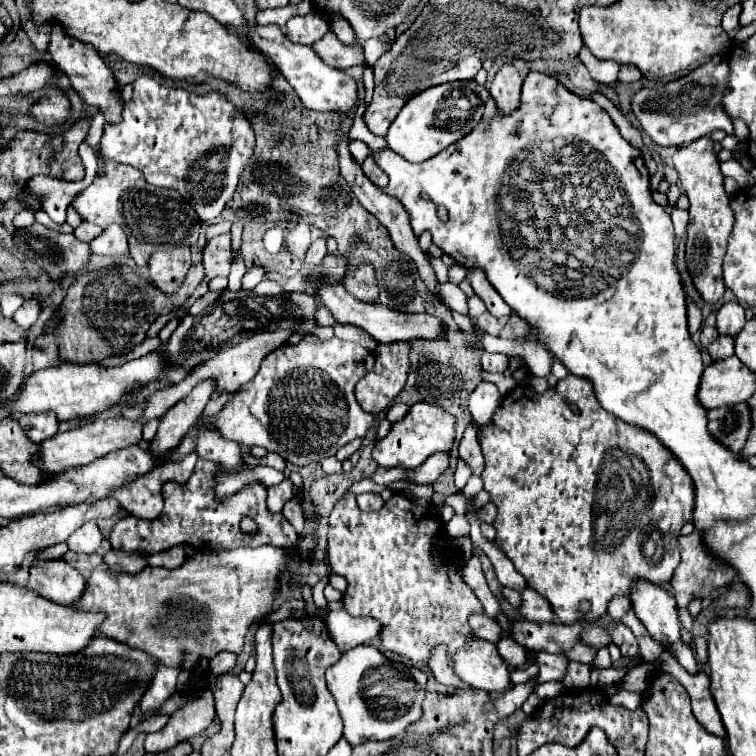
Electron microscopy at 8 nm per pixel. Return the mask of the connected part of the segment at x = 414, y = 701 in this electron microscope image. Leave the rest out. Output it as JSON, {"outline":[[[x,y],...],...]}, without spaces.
{"outline":[[[361,644],[343,652],[339,662],[327,668],[325,680],[345,724],[345,740],[355,746],[357,740],[383,742],[403,734],[423,714],[427,678],[429,674],[423,668],[405,668],[401,662],[389,660],[371,644]]]}

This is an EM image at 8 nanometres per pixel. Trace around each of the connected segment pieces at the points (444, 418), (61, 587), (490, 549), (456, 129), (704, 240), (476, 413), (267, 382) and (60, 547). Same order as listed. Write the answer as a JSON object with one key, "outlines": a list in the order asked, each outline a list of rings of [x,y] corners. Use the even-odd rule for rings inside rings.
{"outlines":[[[[417,402],[409,408],[407,416],[391,426],[391,432],[377,440],[373,446],[373,460],[383,468],[417,468],[431,454],[445,448],[445,452],[453,446],[453,416],[445,414],[439,406],[429,406],[425,402]]],[[[37,560],[29,570],[29,588],[63,606],[75,606],[85,584],[85,576],[63,560]]],[[[467,514],[465,518],[467,518],[469,526],[471,526],[471,542],[475,542],[475,544],[489,556],[489,560],[491,560],[491,564],[493,564],[493,568],[495,568],[495,574],[497,574],[497,578],[499,578],[499,582],[501,582],[503,586],[507,586],[507,588],[517,590],[517,592],[525,590],[525,588],[527,588],[527,582],[525,582],[525,578],[513,568],[511,560],[509,560],[493,542],[489,542],[489,540],[485,540],[485,538],[481,536],[479,520],[477,520],[475,516],[471,516],[471,514]]],[[[451,82],[423,90],[403,106],[399,116],[391,124],[385,138],[387,146],[409,162],[423,162],[439,154],[449,144],[469,134],[473,126],[477,126],[477,122],[483,116],[485,96],[487,96],[485,88],[477,86],[475,82]],[[469,96],[473,96],[473,102],[469,100]]],[[[705,136],[689,146],[681,146],[673,154],[675,170],[679,172],[681,186],[691,202],[689,206],[689,226],[687,226],[687,270],[693,278],[693,286],[697,288],[701,300],[705,304],[715,304],[725,294],[725,284],[721,276],[721,264],[727,248],[727,238],[733,228],[733,210],[729,206],[729,196],[723,188],[723,174],[719,170],[719,160],[713,152],[713,142]]],[[[481,382],[469,396],[469,412],[475,424],[487,422],[489,414],[493,414],[493,410],[497,410],[499,404],[501,404],[501,394],[497,386],[491,386],[489,382]]],[[[331,338],[327,342],[299,340],[295,344],[285,344],[279,350],[273,350],[273,354],[269,354],[269,358],[261,362],[261,370],[257,372],[253,382],[241,386],[241,390],[237,390],[237,394],[231,396],[231,400],[223,406],[223,410],[217,416],[211,416],[193,426],[187,438],[169,456],[181,458],[187,452],[195,450],[195,434],[201,426],[217,428],[225,438],[245,446],[263,446],[267,452],[275,452],[295,466],[317,464],[329,456],[335,456],[339,448],[343,448],[347,442],[355,438],[363,438],[367,430],[373,426],[373,416],[365,414],[355,400],[355,384],[367,374],[369,354],[371,352],[361,348],[359,344],[345,342],[339,338]]],[[[62,542],[43,550],[42,555],[47,559],[58,559],[61,558],[68,550],[66,542]]]]}

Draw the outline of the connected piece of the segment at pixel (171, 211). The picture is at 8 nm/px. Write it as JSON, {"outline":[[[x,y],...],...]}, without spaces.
{"outline":[[[103,158],[103,172],[81,190],[69,204],[85,222],[97,226],[119,224],[127,234],[129,254],[139,268],[147,266],[147,260],[157,250],[169,250],[175,246],[175,234],[199,234],[199,222],[195,210],[175,192],[167,188],[157,188],[145,182],[141,170],[125,164],[117,164],[111,158]]]}

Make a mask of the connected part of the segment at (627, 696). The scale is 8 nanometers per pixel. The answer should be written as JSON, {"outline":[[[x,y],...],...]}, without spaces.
{"outline":[[[622,690],[610,697],[611,704],[621,705],[631,711],[637,709],[641,704],[642,696]]]}

